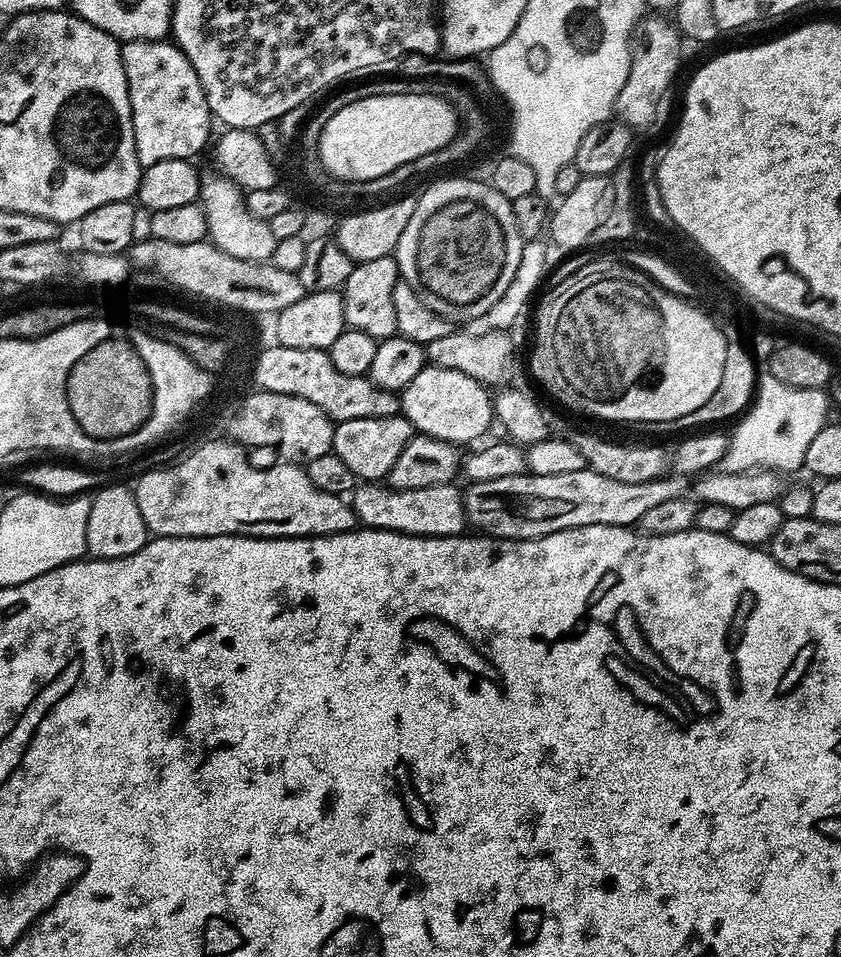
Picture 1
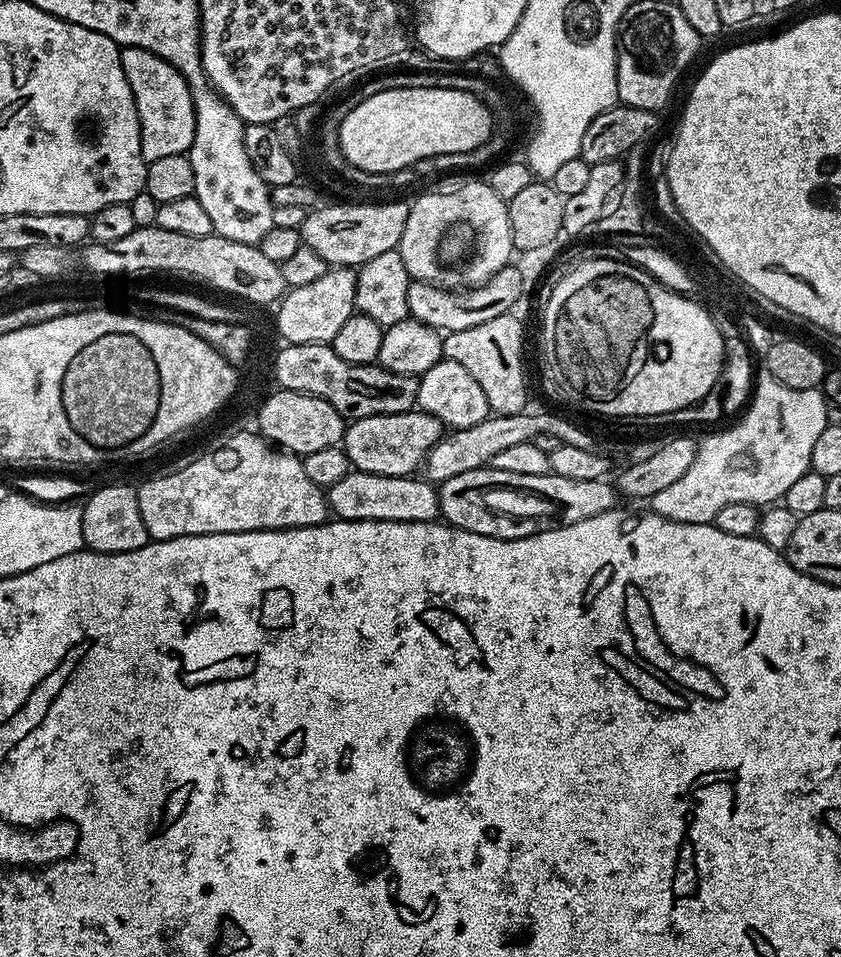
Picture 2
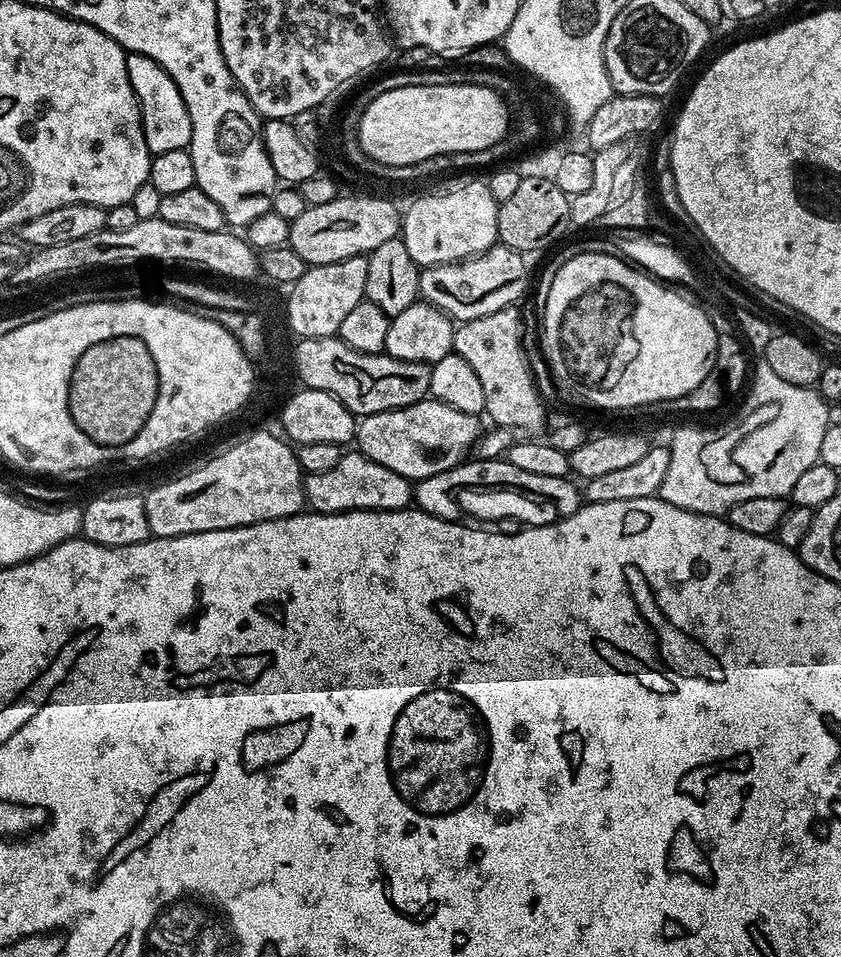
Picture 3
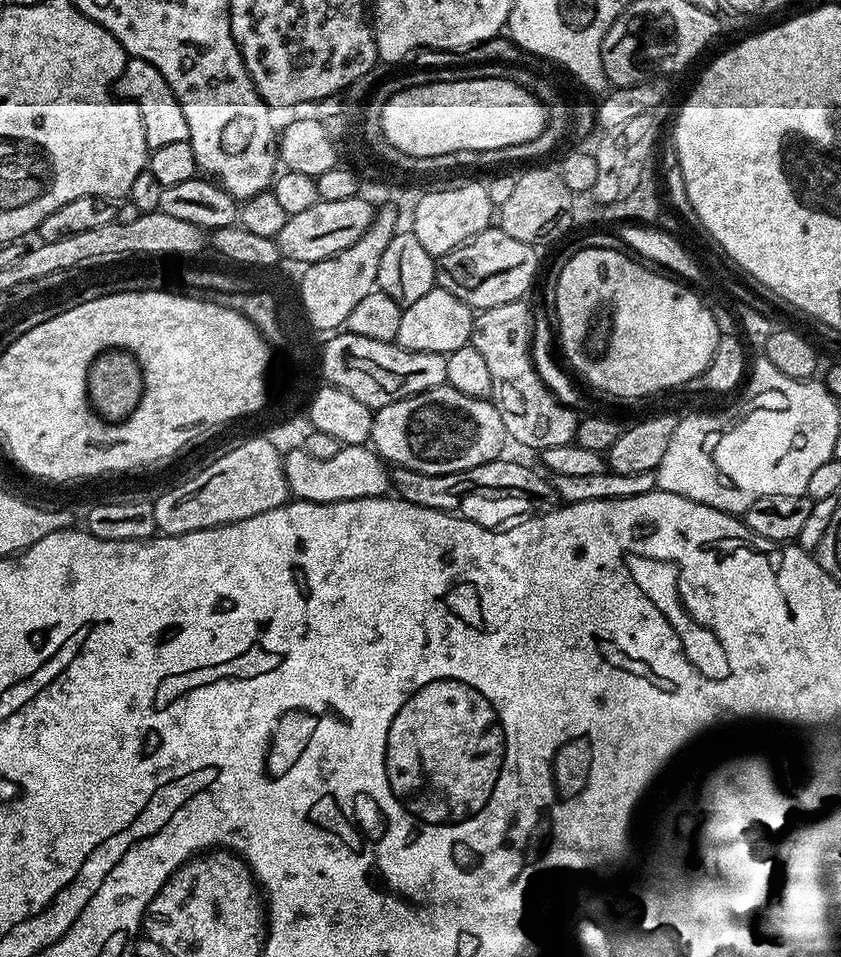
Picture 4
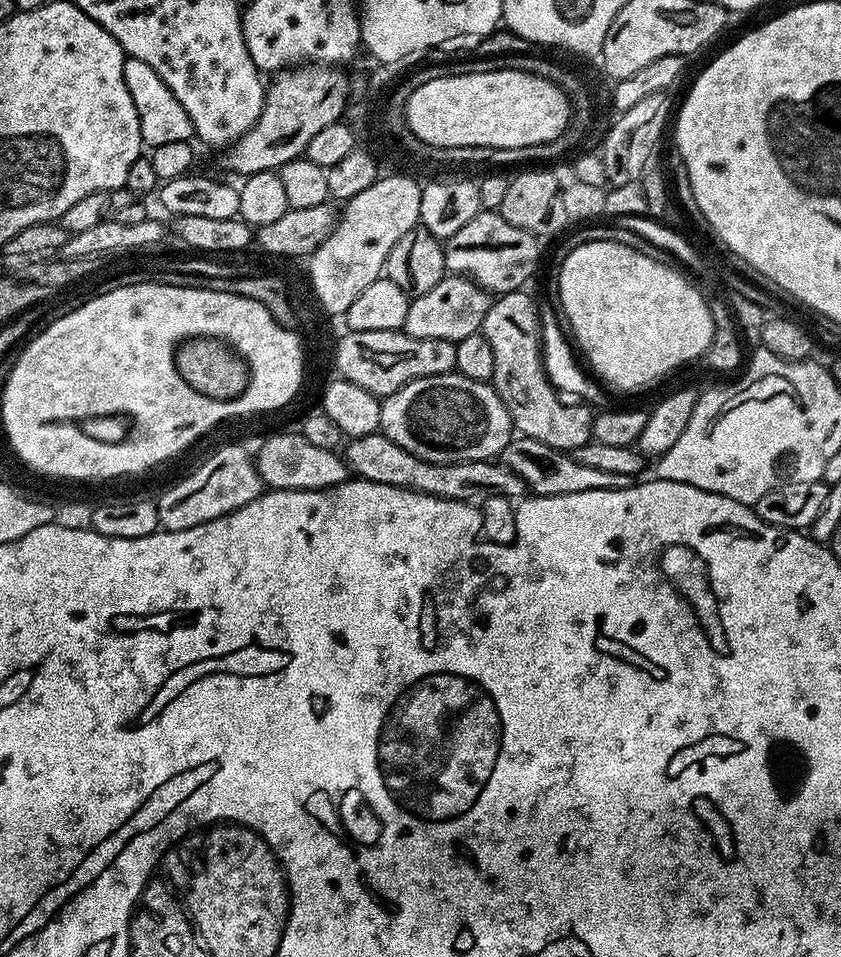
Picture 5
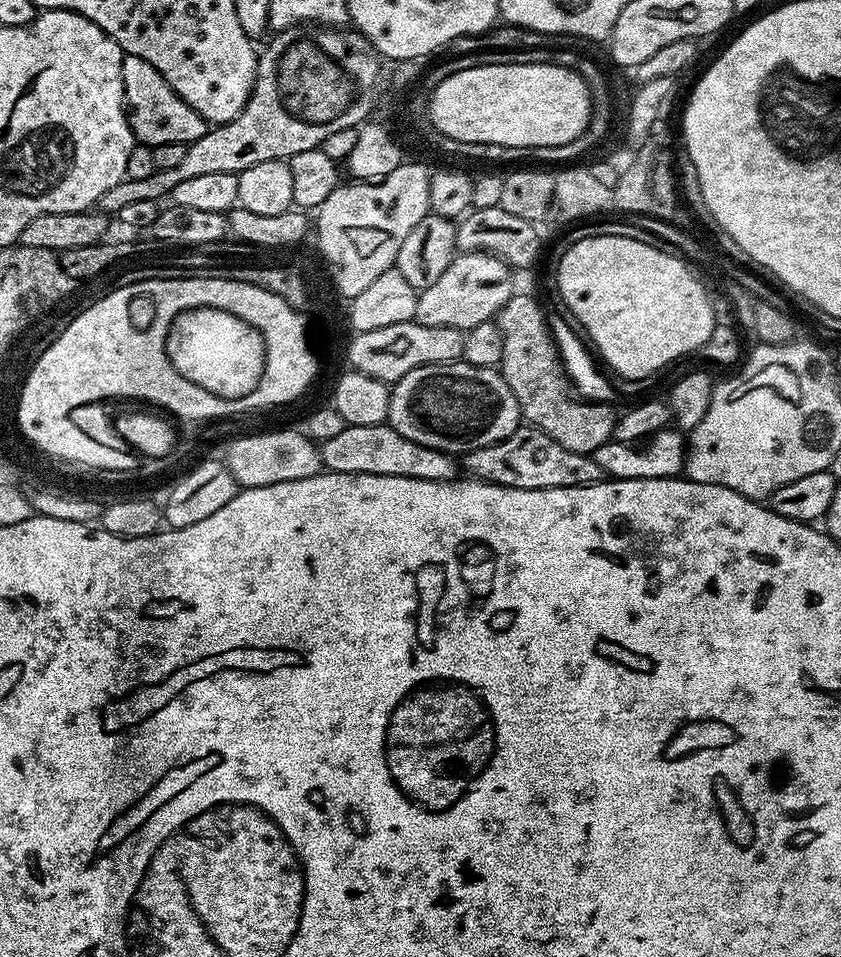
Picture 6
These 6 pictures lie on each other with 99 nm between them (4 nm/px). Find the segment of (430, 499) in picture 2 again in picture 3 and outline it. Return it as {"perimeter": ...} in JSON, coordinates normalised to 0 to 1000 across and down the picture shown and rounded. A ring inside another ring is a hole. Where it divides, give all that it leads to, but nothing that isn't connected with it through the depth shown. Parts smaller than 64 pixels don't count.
{"perimeter":[[[414,470],[402,487],[397,487],[397,491],[386,491],[383,495],[365,494],[361,499],[361,516],[372,535],[458,535],[486,530],[492,522],[492,506],[478,495],[468,495],[468,491],[449,487],[449,483],[435,479],[428,471]]]}

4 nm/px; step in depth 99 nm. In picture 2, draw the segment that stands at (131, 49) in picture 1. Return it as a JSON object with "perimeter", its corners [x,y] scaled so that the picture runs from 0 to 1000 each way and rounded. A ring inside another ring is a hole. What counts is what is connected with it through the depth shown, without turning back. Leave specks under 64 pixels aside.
{"perimeter":[[[147,50],[143,55],[143,68],[162,108],[172,168],[199,165],[202,161],[220,162],[231,148],[233,120],[228,92],[219,78],[201,63],[194,63],[188,56],[168,50]]]}

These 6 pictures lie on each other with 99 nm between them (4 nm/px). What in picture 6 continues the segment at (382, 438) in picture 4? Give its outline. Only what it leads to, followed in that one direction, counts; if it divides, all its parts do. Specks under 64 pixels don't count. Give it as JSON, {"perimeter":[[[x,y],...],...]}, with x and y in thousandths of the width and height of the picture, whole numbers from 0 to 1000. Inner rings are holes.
{"perimeter":[[[553,375],[497,382],[497,387],[488,387],[488,391],[465,402],[465,408],[460,442],[473,449],[478,458],[488,458],[488,462],[511,466],[522,472],[551,474],[587,462],[597,462],[606,458],[606,454],[611,454],[621,443],[616,416],[611,416],[611,408],[606,408],[598,391],[590,385],[564,382]]]}

